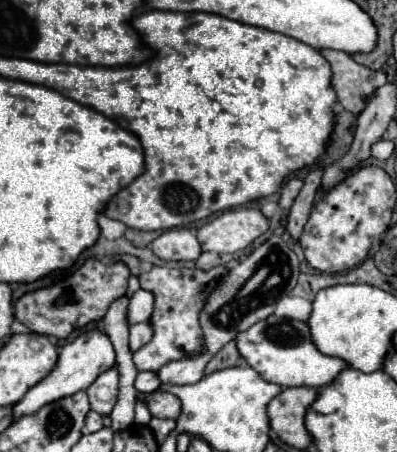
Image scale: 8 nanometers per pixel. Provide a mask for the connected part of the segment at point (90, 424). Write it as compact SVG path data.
M89 412L85 418L85 432L97 432L103 428L103 418L97 412Z

